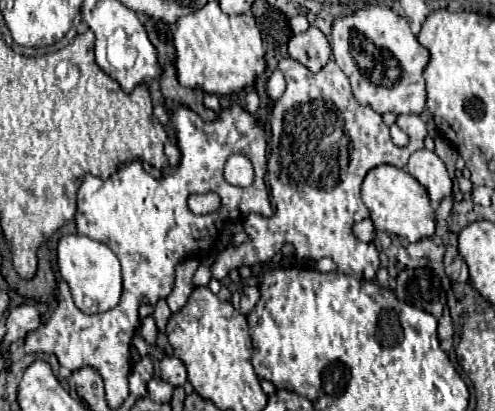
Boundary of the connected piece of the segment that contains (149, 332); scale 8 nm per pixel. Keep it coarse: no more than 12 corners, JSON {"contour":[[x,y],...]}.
{"contour":[[152,317],[142,321],[140,335],[148,345],[156,345],[156,323]]}

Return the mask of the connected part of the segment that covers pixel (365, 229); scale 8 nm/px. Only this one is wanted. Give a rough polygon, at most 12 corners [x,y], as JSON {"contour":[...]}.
{"contour":[[370,219],[352,225],[358,241],[370,243],[376,235]]}

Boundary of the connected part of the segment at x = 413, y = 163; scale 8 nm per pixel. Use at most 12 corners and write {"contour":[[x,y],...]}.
{"contour":[[428,149],[412,153],[406,171],[434,205],[452,193],[446,165]]}

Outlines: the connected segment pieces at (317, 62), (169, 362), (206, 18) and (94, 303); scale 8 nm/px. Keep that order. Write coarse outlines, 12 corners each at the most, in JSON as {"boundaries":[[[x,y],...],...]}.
{"boundaries":[[[318,27],[290,37],[288,55],[310,71],[330,59]],[[176,357],[160,361],[162,379],[174,387],[186,383],[186,367]],[[250,15],[178,21],[178,81],[234,97],[266,73]],[[62,235],[58,271],[82,313],[114,309],[120,261],[108,245]]]}

